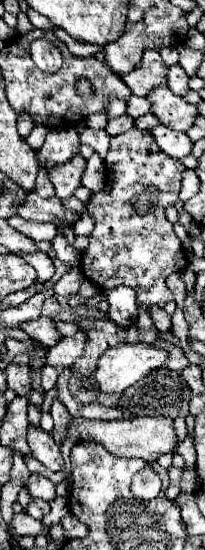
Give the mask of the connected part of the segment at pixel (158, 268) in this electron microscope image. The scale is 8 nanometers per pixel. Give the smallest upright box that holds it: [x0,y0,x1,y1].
[80,129,188,309]

